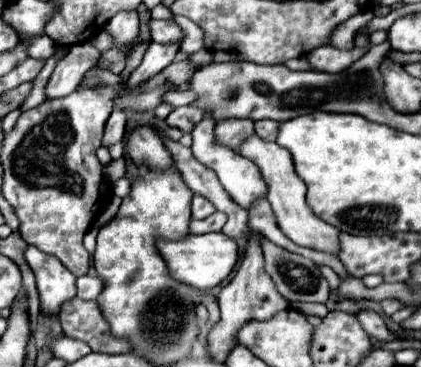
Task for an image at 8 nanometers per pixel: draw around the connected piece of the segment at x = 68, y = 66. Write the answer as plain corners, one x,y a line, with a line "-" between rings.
85,41
81,47
71,47
67,57
61,59
47,83
47,99
67,97
81,83
81,77
87,69
95,67
101,59
97,47
91,41

